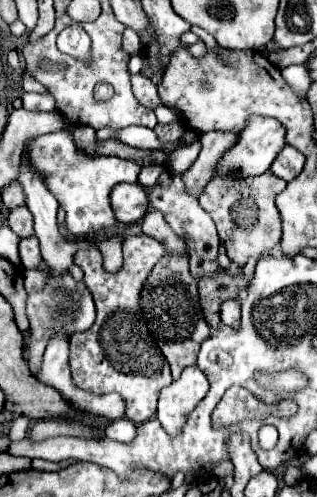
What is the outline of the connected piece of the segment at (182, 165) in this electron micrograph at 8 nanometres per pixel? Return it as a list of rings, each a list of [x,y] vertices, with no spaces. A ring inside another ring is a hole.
[[[196,142],[194,146],[182,146],[182,148],[174,150],[174,152],[168,156],[168,164],[170,164],[176,172],[184,174],[184,172],[194,164],[194,160],[198,158],[198,152],[200,152],[200,144],[198,144],[198,142]]]

